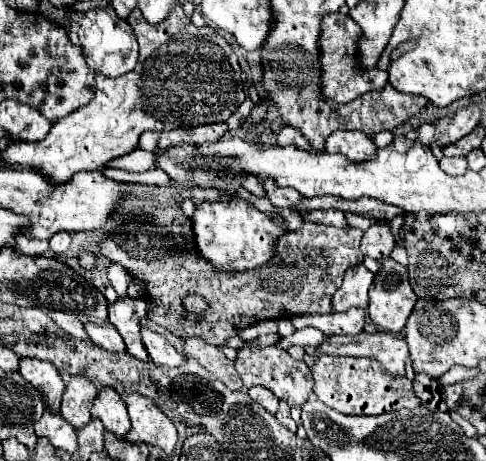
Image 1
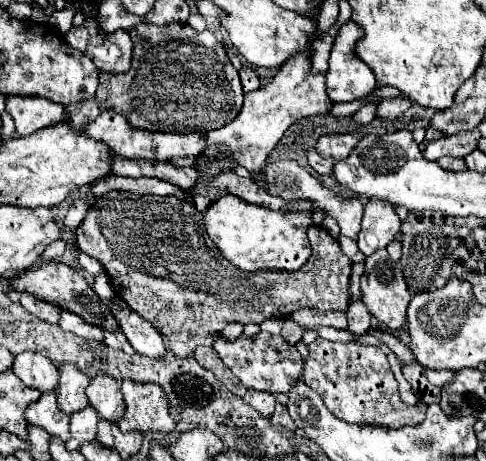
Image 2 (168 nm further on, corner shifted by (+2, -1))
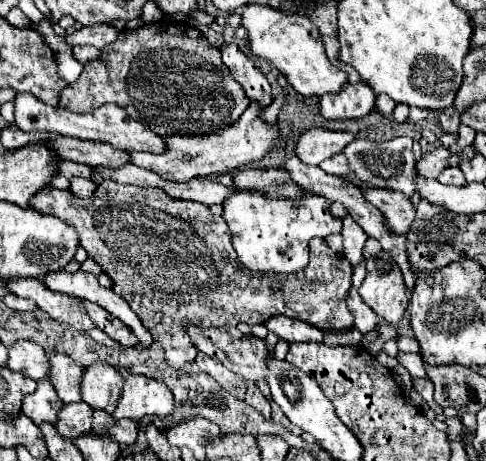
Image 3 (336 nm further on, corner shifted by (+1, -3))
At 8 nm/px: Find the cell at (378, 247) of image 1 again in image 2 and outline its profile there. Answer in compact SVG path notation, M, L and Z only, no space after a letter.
M370 199L364 207L362 231L358 233L358 247L364 255L372 255L378 249L384 249L394 235L400 231L400 219L394 213L394 207Z

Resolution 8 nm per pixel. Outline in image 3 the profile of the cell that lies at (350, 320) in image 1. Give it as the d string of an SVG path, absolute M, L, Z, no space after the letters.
M353 287L347 295L347 307L349 307L351 315L355 317L355 329L359 329L361 333L369 333L377 327L377 323L379 323L377 313L373 313L373 309L369 309L369 305L365 305L365 301L361 301L357 289L353 289Z

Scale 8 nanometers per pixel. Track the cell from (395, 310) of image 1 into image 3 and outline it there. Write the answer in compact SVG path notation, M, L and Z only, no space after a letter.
M381 251L365 259L365 267L367 267L367 277L359 287L361 299L385 323L395 325L403 317L409 305L401 269L387 251Z

